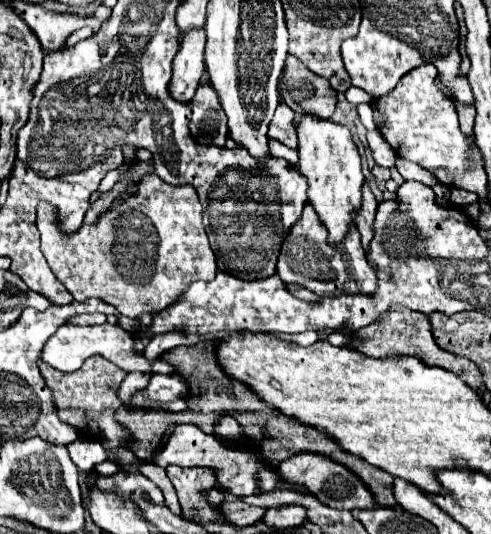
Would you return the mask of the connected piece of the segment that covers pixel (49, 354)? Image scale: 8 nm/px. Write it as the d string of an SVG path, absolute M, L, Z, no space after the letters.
M103 323L103 325L95 325L95 327L79 327L79 325L63 325L57 329L57 333L47 341L45 349L43 349L43 361L47 365L51 365L57 371L63 373L73 373L77 371L83 361L91 355L103 355L105 359L109 359L111 363L115 363L117 367L121 367L123 371L153 371L153 373L173 373L173 367L169 367L169 363L161 363L161 359L157 359L155 363L149 363L145 359L145 355L137 355L133 351L133 333L123 331L117 325L111 323Z

